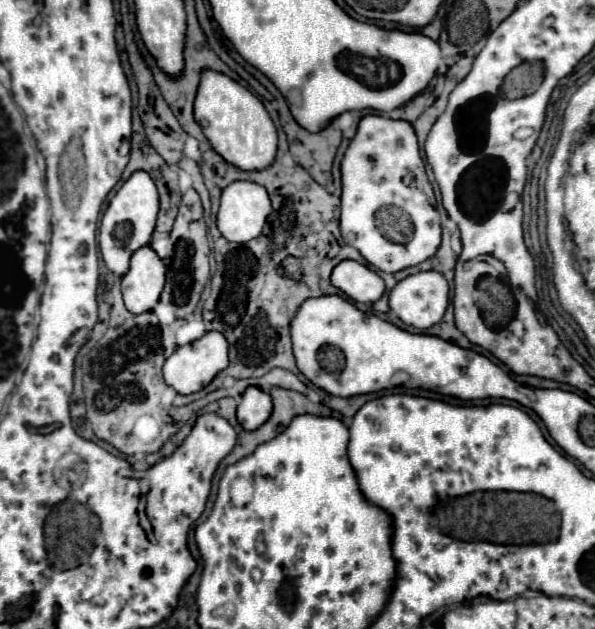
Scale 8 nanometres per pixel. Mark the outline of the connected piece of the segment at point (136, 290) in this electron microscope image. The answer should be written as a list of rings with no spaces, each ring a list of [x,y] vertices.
[[[151,246],[139,248],[131,258],[131,268],[123,276],[121,290],[129,312],[141,314],[153,310],[165,284],[165,264]]]

